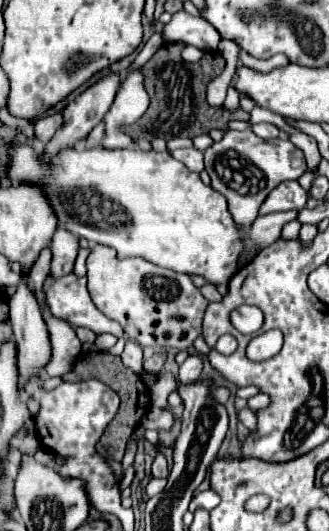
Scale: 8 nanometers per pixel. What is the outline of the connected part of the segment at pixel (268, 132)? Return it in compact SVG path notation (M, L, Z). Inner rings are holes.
M254 124L252 130L254 130L254 134L258 134L264 140L270 140L270 138L278 138L280 136L280 130L274 124Z

